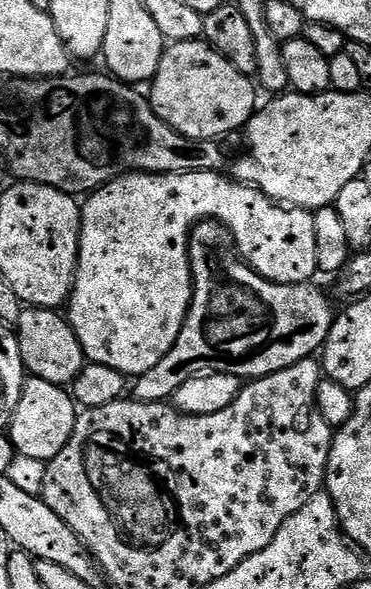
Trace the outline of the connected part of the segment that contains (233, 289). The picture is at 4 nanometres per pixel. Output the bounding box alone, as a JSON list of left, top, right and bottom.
[134,219,334,403]

